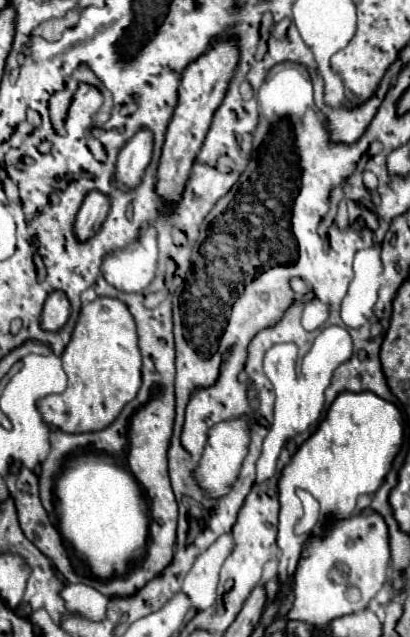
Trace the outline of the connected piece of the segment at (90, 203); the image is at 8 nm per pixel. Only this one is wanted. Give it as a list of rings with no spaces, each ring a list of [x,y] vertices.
[[[97,190],[89,192],[75,220],[75,234],[79,236],[79,240],[89,240],[91,236],[95,236],[95,232],[99,232],[101,224],[105,222],[107,212],[109,212],[109,196]]]

